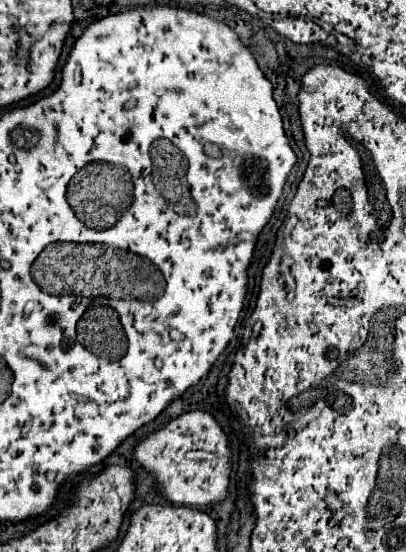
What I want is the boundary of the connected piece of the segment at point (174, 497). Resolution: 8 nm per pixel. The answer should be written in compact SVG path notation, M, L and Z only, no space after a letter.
M190 411L172 419L164 429L150 435L134 449L134 459L156 477L160 491L174 505L212 505L222 503L228 497L230 467L232 467L232 451L228 445L228 435L224 433L222 425L206 411Z

